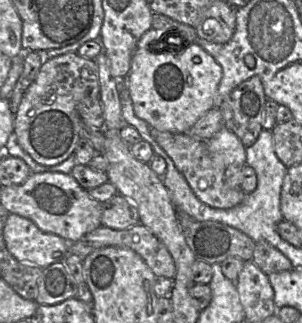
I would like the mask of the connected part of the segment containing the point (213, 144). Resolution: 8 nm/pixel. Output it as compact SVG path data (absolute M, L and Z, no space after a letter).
M226 127L206 141L209 155L216 166L225 170L228 165L246 164L246 148L241 140Z

